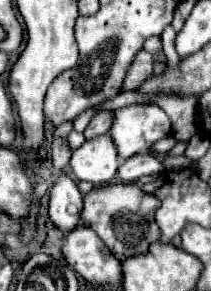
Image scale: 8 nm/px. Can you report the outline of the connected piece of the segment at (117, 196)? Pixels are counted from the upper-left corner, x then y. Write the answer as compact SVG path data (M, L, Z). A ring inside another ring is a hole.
M108 184L102 188L94 188L84 198L82 224L98 234L98 238L108 246L108 250L120 260L128 260L130 256L146 254L148 248L160 240L160 228L152 222L152 218L138 218L136 212L140 208L140 200L144 192L138 184Z

